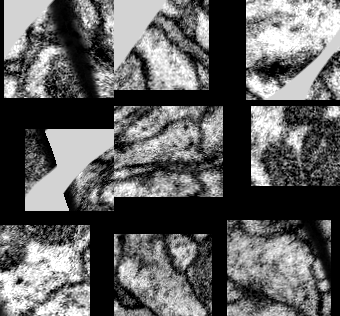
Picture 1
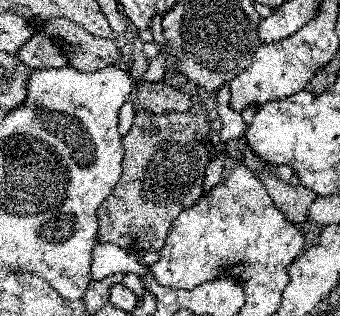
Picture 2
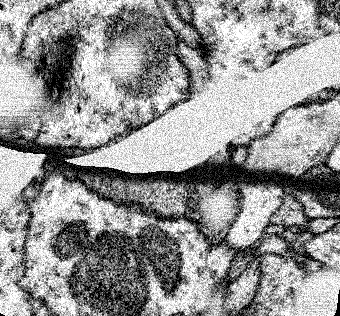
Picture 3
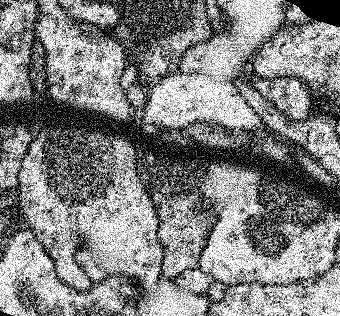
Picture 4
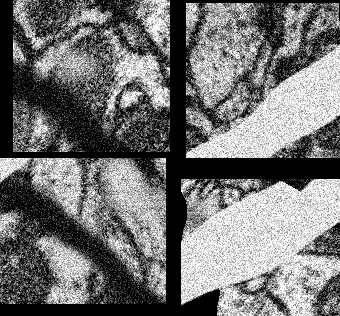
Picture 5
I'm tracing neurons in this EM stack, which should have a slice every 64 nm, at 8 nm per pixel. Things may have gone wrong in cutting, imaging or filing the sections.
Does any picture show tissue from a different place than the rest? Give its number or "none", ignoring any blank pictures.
none

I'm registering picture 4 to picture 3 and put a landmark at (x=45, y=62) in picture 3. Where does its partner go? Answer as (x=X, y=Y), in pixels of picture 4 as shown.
(x=91, y=271)

